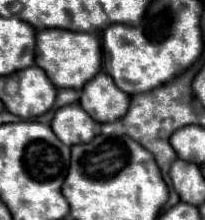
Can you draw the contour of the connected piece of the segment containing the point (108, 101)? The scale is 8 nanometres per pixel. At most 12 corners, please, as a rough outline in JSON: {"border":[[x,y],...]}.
{"border":[[101,71],[83,87],[79,105],[97,123],[127,113],[129,95]]}

